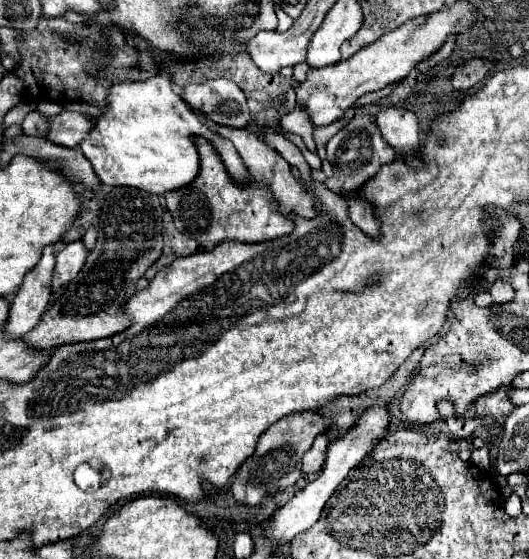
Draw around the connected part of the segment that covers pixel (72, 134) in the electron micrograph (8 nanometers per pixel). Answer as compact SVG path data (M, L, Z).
M61 111L59 115L51 117L51 129L47 139L63 145L63 147L77 147L83 137L91 131L91 117L73 111Z

